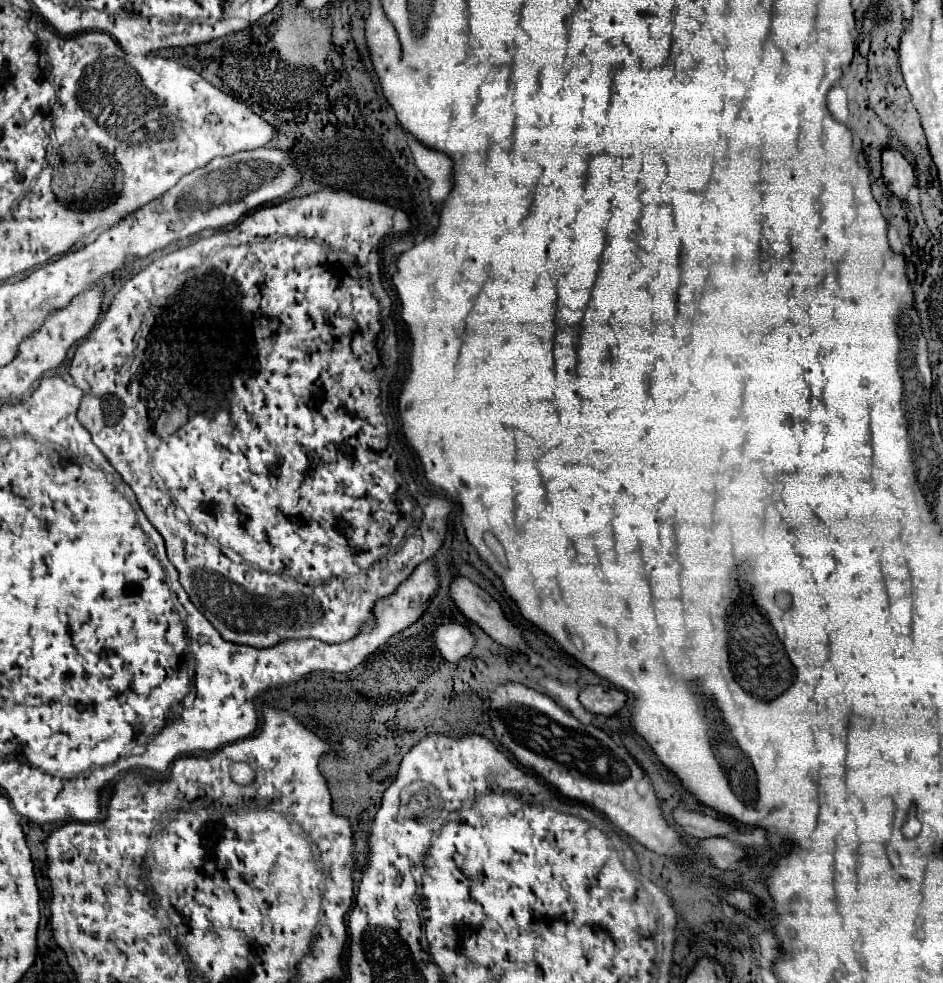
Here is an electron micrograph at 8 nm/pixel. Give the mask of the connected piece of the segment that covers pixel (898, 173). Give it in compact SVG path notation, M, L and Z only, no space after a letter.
M884 150L882 154L882 178L888 190L898 196L900 200L906 200L908 190L916 184L914 168L912 164L896 150Z

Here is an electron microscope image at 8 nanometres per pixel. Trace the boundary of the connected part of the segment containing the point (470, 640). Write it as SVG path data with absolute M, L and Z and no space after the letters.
M448 622L444 626L438 626L432 636L434 636L436 648L448 662L458 662L466 658L476 644L474 632L460 622Z

